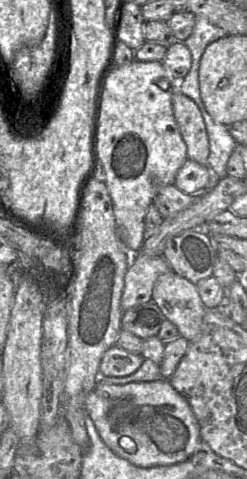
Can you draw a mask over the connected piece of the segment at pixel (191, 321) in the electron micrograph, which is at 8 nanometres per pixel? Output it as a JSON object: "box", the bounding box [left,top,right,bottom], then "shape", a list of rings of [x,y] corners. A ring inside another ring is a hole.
{"box":[152,270,207,342],"shape":[[[169,270],[154,284],[152,300],[164,318],[176,326],[181,337],[191,342],[199,335],[207,309],[196,284]]]}

